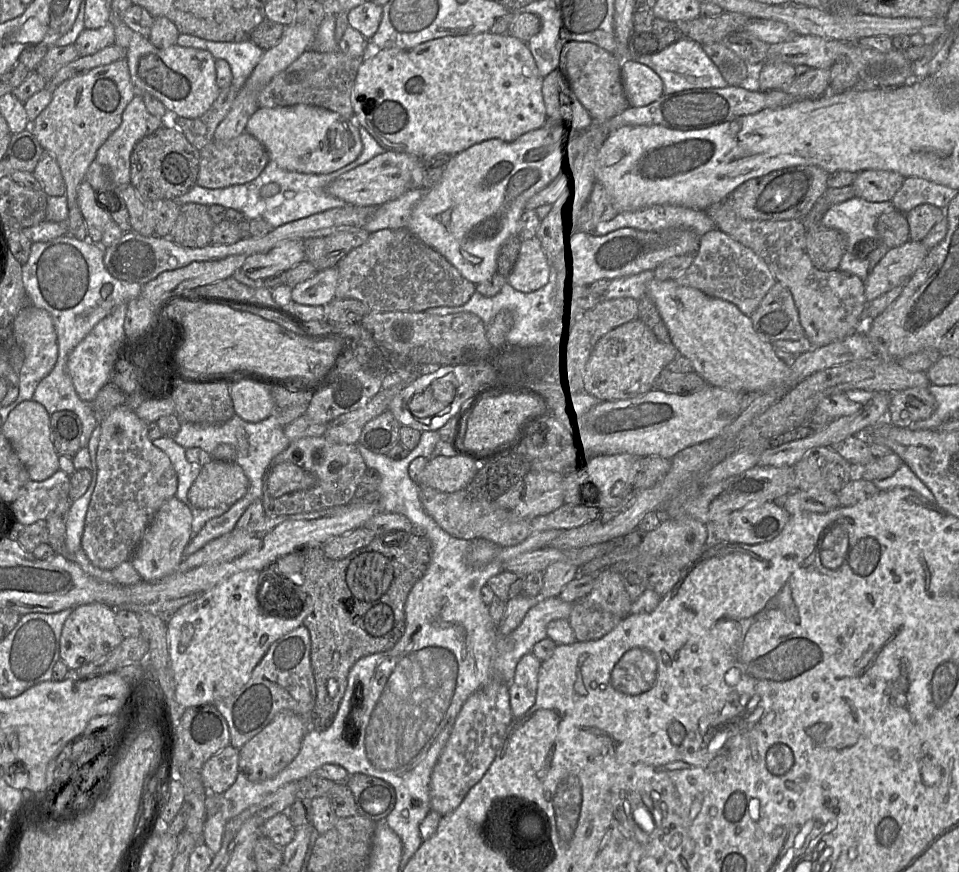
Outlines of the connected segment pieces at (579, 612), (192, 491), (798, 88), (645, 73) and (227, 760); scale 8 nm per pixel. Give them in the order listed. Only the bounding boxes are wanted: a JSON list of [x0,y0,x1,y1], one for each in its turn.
[[568,569,632,641],[188,459,249,509],[785,68,830,98],[622,60,664,107],[200,745,239,795]]

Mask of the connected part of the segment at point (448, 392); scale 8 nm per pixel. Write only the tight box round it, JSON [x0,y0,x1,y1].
[411,374,457,418]

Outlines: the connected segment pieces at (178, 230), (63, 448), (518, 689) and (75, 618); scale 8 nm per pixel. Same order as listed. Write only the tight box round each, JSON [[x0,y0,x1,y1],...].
[[169,203,214,248],[50,410,82,458],[509,653,542,718],[60,603,124,671]]

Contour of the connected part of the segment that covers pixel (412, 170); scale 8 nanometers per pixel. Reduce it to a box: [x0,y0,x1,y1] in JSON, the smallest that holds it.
[327,150,426,206]

